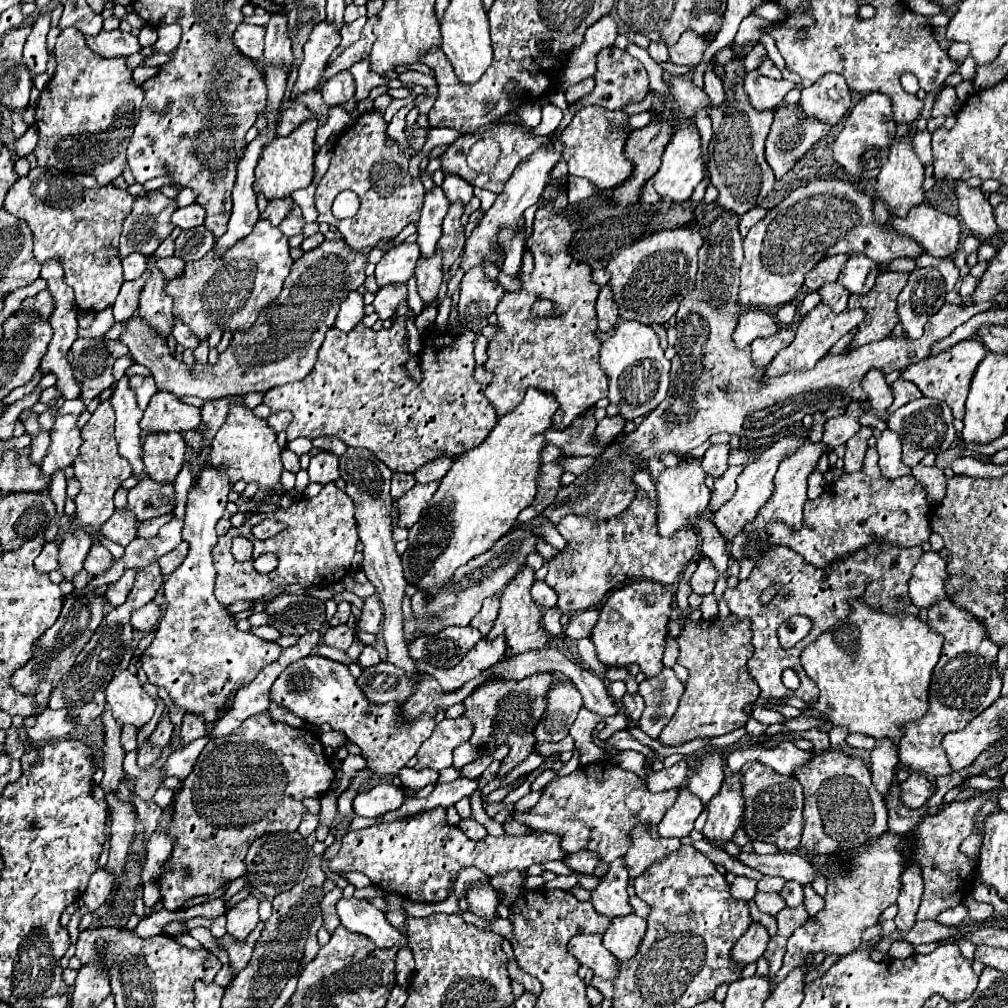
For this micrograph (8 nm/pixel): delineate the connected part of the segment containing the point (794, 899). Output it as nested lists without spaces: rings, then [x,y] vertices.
[[[785,882],[783,890],[781,890],[781,896],[783,896],[783,900],[787,902],[789,908],[799,906],[803,902],[803,896],[805,896],[803,894],[803,884],[799,884],[799,882]]]

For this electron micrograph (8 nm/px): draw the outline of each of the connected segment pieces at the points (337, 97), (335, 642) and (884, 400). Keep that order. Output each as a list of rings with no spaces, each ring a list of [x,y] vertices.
[[[349,72],[335,74],[333,78],[329,78],[329,80],[323,84],[321,94],[323,94],[323,100],[325,100],[327,106],[337,106],[337,104],[343,104],[343,102],[351,100],[353,94],[355,94],[353,76],[351,76]]]
[[[345,624],[345,626],[335,626],[335,628],[327,628],[323,632],[323,644],[337,648],[337,650],[347,650],[355,640],[355,632]]]
[[[869,370],[863,378],[861,388],[867,392],[867,402],[873,410],[885,412],[893,402],[893,392],[885,382],[885,374],[881,370]]]

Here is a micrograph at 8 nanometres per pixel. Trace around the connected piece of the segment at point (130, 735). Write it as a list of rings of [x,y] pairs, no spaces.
[[[131,724],[123,726],[123,732],[121,732],[121,746],[123,746],[125,752],[135,750],[135,746],[137,746],[137,728],[135,728],[135,726],[131,726]]]

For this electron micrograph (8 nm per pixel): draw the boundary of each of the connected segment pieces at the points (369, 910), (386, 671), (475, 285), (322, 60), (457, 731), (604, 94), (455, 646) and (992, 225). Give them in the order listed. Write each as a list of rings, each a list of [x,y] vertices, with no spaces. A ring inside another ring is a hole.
[[[341,898],[337,902],[337,914],[347,930],[371,938],[379,948],[393,948],[397,944],[407,946],[407,936],[391,926],[385,914],[369,900]]]
[[[379,662],[375,666],[363,668],[361,676],[357,678],[357,686],[361,686],[363,694],[369,698],[369,702],[405,702],[413,688],[411,680],[405,678],[405,672],[401,668],[395,670],[389,662]]]
[[[473,268],[463,276],[461,300],[459,300],[459,322],[473,332],[487,326],[487,318],[493,314],[499,300],[505,296],[505,288],[491,282],[481,268]]]
[[[321,22],[313,28],[307,44],[303,46],[303,62],[299,66],[297,82],[291,90],[291,100],[319,86],[329,56],[339,46],[339,42],[341,42],[341,34],[331,24]]]
[[[459,716],[455,720],[441,720],[431,738],[427,738],[421,744],[421,750],[417,752],[417,770],[423,768],[433,768],[433,770],[443,770],[447,766],[453,766],[451,752],[455,746],[463,744],[469,740],[473,732],[473,724],[465,718]]]
[[[609,46],[609,48],[601,50],[601,54],[597,54],[595,82],[597,84],[591,94],[587,94],[581,100],[567,106],[569,112],[577,112],[581,106],[589,106],[589,104],[599,104],[607,110],[619,110],[629,100],[643,100],[645,94],[649,92],[649,76],[647,76],[645,66],[637,58],[633,58],[629,52],[619,50],[617,46]]]
[[[449,626],[437,634],[421,636],[409,642],[407,650],[415,662],[425,662],[435,668],[453,668],[481,638],[483,634],[471,626]]]
[[[963,180],[957,182],[955,192],[959,196],[959,214],[963,216],[963,222],[967,230],[979,238],[981,242],[987,242],[989,238],[995,238],[1001,234],[995,214],[987,198],[979,188],[969,188]]]

